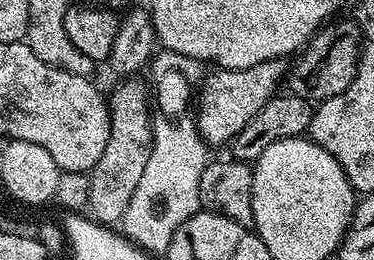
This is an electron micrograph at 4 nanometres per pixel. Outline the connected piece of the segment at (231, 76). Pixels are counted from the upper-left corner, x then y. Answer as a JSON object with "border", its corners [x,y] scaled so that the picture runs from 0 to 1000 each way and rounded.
{"border":[[[735,223],[679,246],[668,262],[636,262],[634,269],[570,265],[567,288],[545,315],[545,335],[532,335],[529,377],[535,362],[535,396],[527,388],[519,408],[524,442],[524,485],[535,496],[535,515],[559,565],[578,562],[607,565],[636,508],[693,423],[709,408],[725,377],[741,373],[738,346],[762,312],[765,288],[775,265],[773,242],[759,223]]]}

